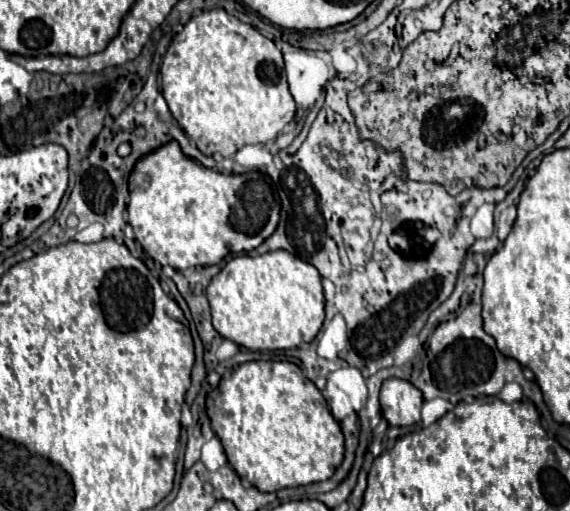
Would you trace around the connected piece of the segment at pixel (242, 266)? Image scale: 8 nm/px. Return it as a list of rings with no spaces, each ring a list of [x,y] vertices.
[[[288,251],[230,259],[210,281],[206,297],[216,331],[224,339],[252,351],[292,349],[310,343],[324,321],[324,293],[318,269]]]

